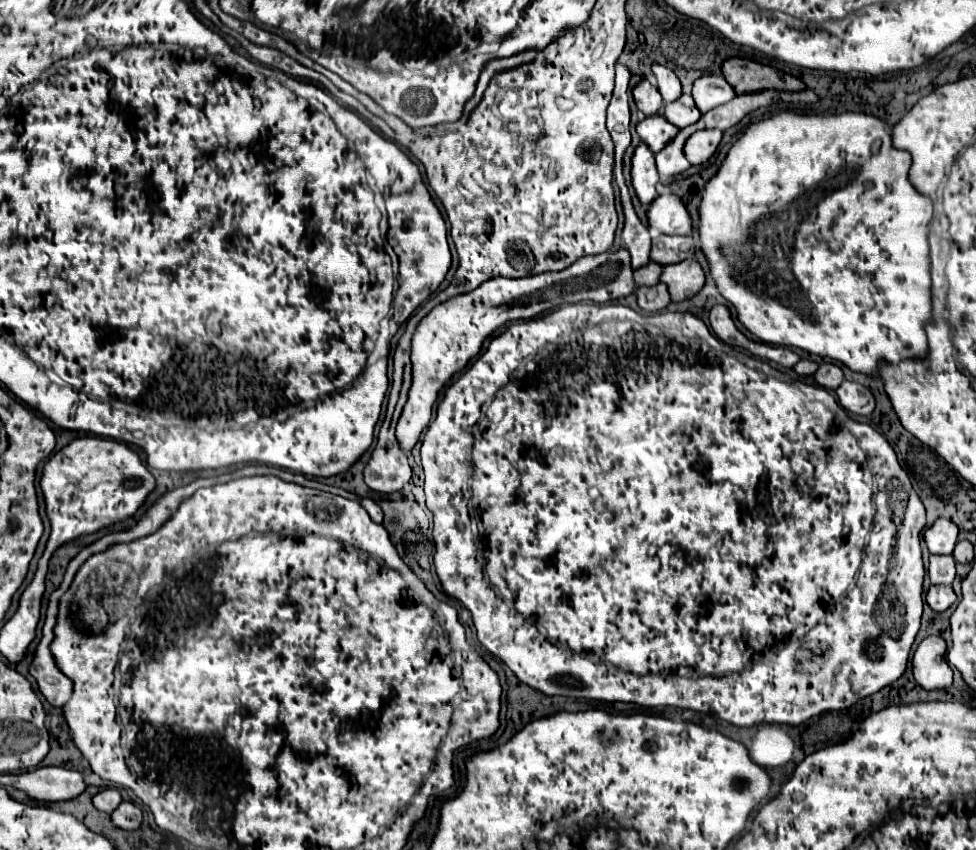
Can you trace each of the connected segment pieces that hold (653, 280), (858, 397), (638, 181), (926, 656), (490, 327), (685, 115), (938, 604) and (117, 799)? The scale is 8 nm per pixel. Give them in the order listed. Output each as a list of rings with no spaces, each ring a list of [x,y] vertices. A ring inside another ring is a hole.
[[[650,262],[648,266],[642,266],[636,270],[636,284],[638,286],[654,286],[660,282],[662,266],[656,262]]]
[[[842,382],[840,388],[836,390],[840,404],[854,414],[868,416],[874,410],[874,396],[868,388],[856,382]]]
[[[642,142],[632,156],[632,184],[636,188],[636,194],[644,206],[650,206],[658,192],[656,184],[660,182],[660,174],[656,168],[654,152]]]
[[[928,636],[920,642],[912,658],[916,682],[924,690],[940,690],[952,686],[952,668],[946,662],[946,642],[940,636]]]
[[[618,248],[616,252],[606,252],[600,256],[584,256],[560,272],[546,272],[540,276],[516,280],[496,276],[488,282],[482,282],[476,290],[468,294],[454,296],[434,306],[430,314],[420,320],[412,338],[412,388],[396,426],[396,438],[400,442],[400,448],[404,452],[410,452],[416,446],[420,434],[430,422],[432,404],[438,400],[440,390],[456,372],[464,370],[466,364],[474,356],[478,356],[478,352],[482,350],[482,342],[498,328],[520,318],[534,318],[562,304],[576,304],[580,300],[608,302],[628,296],[634,290],[636,284],[630,254],[626,248]]]
[[[684,94],[680,100],[666,104],[664,116],[668,118],[668,122],[672,122],[678,128],[686,128],[686,126],[690,126],[702,118],[702,114],[696,108],[694,98],[690,94]]]
[[[930,586],[926,594],[926,602],[934,612],[944,612],[948,610],[956,600],[956,594],[952,586]]]
[[[106,788],[106,790],[98,792],[98,794],[92,798],[92,802],[94,802],[94,806],[96,806],[98,810],[112,814],[112,812],[120,806],[122,796],[120,796],[120,792],[114,790],[114,788]]]

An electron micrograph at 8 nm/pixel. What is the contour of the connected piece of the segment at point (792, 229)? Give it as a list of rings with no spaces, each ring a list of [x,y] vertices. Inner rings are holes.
[[[790,110],[779,111],[772,118],[765,118],[762,122],[750,124],[744,136],[730,148],[726,160],[722,162],[718,174],[706,184],[702,202],[700,202],[700,246],[710,262],[710,274],[714,276],[720,294],[736,308],[738,320],[760,340],[766,344],[778,344],[778,346],[796,346],[802,350],[808,350],[812,354],[818,354],[822,358],[832,358],[842,364],[846,364],[854,372],[872,374],[878,372],[880,360],[888,362],[900,362],[902,358],[910,356],[926,356],[928,342],[924,334],[924,324],[932,320],[932,304],[930,304],[930,258],[928,258],[928,222],[932,216],[932,204],[926,196],[918,194],[910,182],[908,182],[908,170],[910,170],[910,154],[892,148],[890,144],[890,132],[886,130],[884,122],[866,116],[866,114],[840,114],[840,116],[804,116],[794,114]],[[764,232],[766,240],[756,242],[754,234]],[[756,244],[754,256],[746,260],[740,252],[734,252],[734,246],[752,246]],[[730,260],[744,260],[744,268],[730,266]],[[756,286],[762,286],[758,290]],[[834,310],[842,310],[842,316],[834,314]]]

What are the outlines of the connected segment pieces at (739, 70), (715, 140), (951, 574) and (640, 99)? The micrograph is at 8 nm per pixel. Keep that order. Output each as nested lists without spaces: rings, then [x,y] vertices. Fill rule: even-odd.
[[[730,58],[722,64],[724,78],[730,86],[736,88],[736,94],[750,94],[760,90],[786,90],[786,92],[802,92],[806,84],[786,72],[780,72],[772,66],[758,64],[746,58]]]
[[[700,130],[696,134],[692,134],[684,146],[684,152],[686,152],[686,158],[694,164],[694,166],[700,166],[700,164],[706,164],[714,154],[716,154],[716,148],[722,140],[722,132],[720,130]]]
[[[930,556],[928,574],[932,584],[952,584],[956,578],[956,562],[952,556]]]
[[[642,80],[636,88],[634,88],[634,102],[638,106],[640,112],[644,112],[646,116],[656,116],[660,114],[664,102],[660,98],[660,92],[656,86],[652,86],[648,80]]]

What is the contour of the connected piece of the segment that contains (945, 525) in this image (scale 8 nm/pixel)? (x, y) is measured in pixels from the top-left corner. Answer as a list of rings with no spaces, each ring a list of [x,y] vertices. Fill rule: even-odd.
[[[938,518],[924,534],[930,554],[952,554],[958,540],[958,526],[946,518]]]

